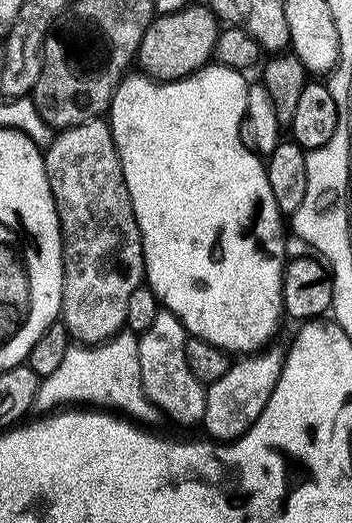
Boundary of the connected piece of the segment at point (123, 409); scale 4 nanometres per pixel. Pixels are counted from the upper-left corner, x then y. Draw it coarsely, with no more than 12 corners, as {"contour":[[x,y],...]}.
{"contour":[[140,338],[70,346],[36,410],[84,405],[162,422],[145,395]]}

